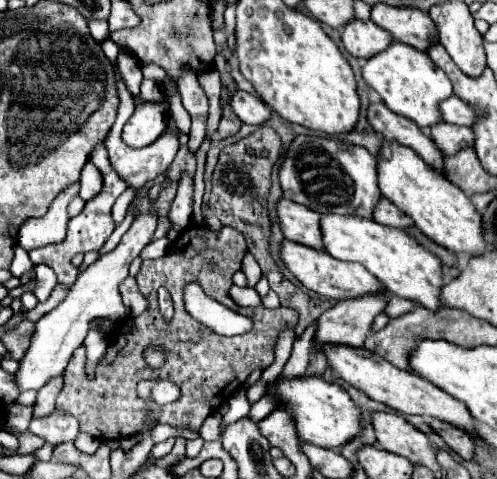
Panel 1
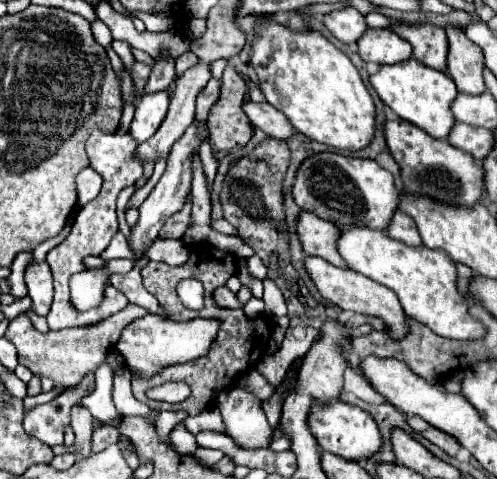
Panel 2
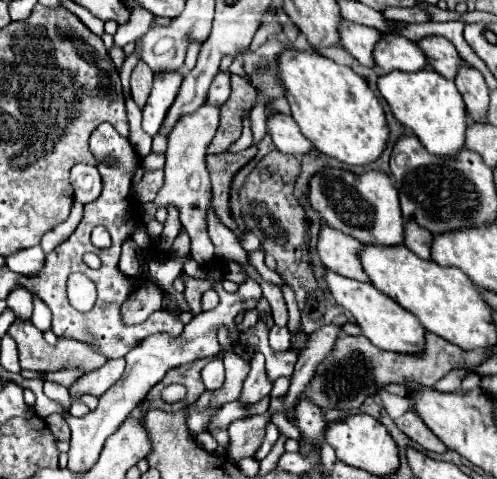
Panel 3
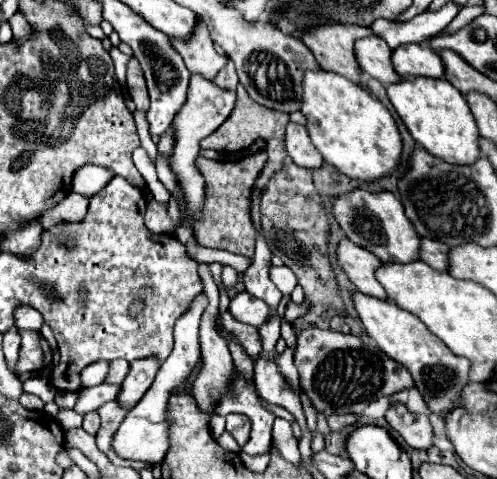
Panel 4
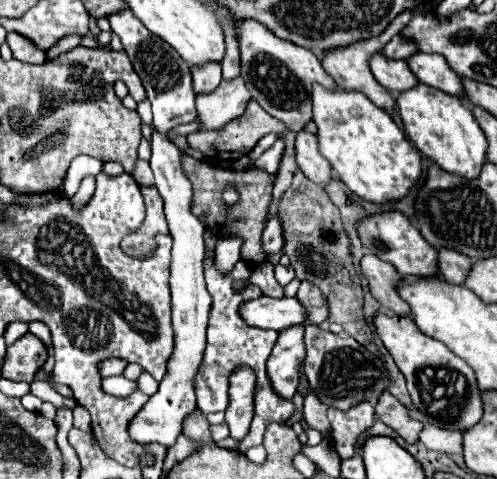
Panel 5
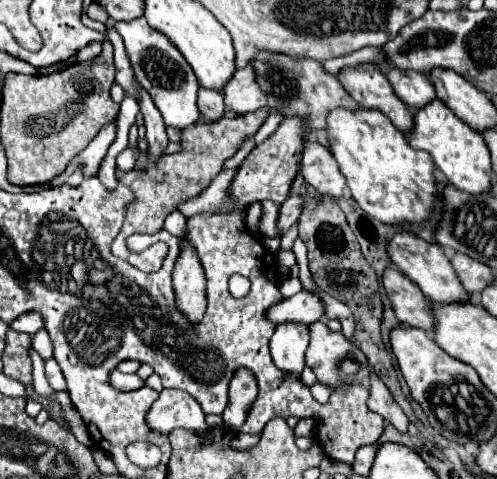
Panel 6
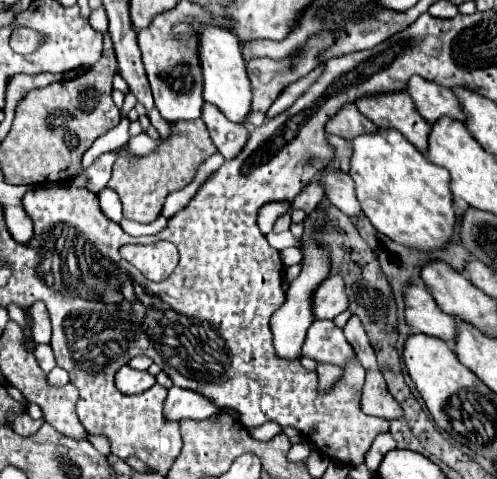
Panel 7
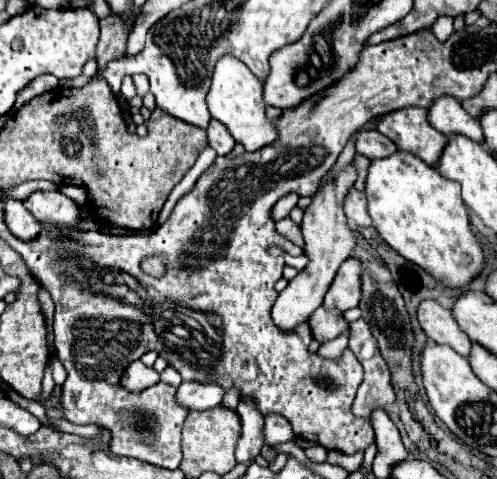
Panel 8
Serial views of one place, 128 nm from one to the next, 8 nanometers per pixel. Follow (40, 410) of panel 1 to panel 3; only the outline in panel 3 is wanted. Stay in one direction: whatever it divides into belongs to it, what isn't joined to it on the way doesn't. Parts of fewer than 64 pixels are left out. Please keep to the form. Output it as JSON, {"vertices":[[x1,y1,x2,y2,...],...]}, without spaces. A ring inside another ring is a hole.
{"vertices":[[146,284,138,288,138,294,128,298,122,308,122,320,130,324,142,324,152,312,162,308,162,296,156,284],[16,320,8,334,16,340,18,344,18,352,20,352,20,366,26,370,34,370,34,372,58,372,58,370,68,370,68,368,78,368,84,374,98,370,100,366,104,366,104,362,108,360,106,356,100,356,100,352,96,352,90,344,84,344,80,340,68,340,68,338,58,338,56,346,50,346,44,338,42,332,30,322,30,320]]}

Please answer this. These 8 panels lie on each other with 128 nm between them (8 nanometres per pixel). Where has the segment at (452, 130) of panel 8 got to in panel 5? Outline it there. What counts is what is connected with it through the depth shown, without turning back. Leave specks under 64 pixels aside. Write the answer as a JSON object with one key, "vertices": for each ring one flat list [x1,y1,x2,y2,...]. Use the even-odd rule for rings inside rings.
{"vertices":[[382,52,370,56,370,70,374,78,394,94,410,90,418,84,418,78,410,72,406,60,388,60]]}

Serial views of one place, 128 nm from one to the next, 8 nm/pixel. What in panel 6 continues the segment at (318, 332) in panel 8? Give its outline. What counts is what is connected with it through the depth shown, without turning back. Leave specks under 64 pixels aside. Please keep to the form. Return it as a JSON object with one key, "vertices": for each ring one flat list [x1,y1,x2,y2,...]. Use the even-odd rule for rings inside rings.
{"vertices":[[316,322,310,326,310,346,306,350,306,364,314,370,320,384,330,390,346,388,348,384,368,384,370,388,370,364,364,352,352,344,344,334,332,332,324,322]]}

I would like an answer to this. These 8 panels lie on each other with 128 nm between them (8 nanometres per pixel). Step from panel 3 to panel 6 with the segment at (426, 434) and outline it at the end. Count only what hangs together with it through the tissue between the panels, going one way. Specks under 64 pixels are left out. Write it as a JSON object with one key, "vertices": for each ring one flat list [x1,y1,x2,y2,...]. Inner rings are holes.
{"vertices":[[372,372,372,388,370,388,370,400,368,400,368,408,376,414,380,414,384,420,388,420,398,432,408,432,410,420,408,416,402,412,402,408,394,402,392,394,388,392,388,388,384,386,384,382]]}

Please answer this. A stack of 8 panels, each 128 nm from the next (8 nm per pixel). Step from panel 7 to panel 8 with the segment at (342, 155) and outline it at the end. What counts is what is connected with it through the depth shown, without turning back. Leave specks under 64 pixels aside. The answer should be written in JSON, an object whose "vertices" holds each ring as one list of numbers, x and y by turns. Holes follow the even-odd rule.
{"vertices":[[356,153,353,163,355,164,357,170,357,180,354,186,356,186,358,190,364,190,364,184,366,181,367,169,370,164,370,160,365,156]]}

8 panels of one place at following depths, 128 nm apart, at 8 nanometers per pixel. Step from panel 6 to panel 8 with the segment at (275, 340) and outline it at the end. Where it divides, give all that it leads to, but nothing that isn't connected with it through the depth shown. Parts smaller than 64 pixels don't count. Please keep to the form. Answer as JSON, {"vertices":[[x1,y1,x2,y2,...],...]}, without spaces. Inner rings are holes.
{"vertices":[[350,164,338,178,328,180,320,186,312,204,304,212,302,236,304,236,304,256,308,258,308,266,300,270,298,276,288,282,288,288,280,292,272,308,272,320,284,334,292,332,296,326,304,324,312,316,312,312,322,304,324,294,336,276,336,270,352,254,354,236,352,236,350,226,346,224,342,202,344,202,346,192,354,186,354,180,356,180,356,170]]}

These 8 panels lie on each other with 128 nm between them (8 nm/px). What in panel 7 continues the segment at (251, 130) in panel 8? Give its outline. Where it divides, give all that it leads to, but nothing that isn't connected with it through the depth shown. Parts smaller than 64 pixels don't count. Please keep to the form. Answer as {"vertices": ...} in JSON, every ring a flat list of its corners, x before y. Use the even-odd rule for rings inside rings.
{"vertices":[[192,20,190,26,198,38,198,58,204,74,204,100,218,106,228,120,242,124,244,116,250,112,252,92,246,76,246,60,242,58,238,38,222,26,214,26,198,20]]}

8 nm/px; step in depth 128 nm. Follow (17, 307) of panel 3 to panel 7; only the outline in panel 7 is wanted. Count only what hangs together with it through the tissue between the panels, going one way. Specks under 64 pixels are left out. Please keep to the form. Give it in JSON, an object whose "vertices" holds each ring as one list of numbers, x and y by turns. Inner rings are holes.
{"vertices":[[36,344,34,346,34,356,36,356,36,360,38,360,38,364,44,372,50,372,56,366,54,352,52,352,50,344]]}

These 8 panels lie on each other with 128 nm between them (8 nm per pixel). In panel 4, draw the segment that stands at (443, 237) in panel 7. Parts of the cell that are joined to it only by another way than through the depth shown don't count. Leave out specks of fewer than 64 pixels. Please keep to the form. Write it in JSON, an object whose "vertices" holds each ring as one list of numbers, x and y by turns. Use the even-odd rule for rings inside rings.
{"vertices":[[324,68,304,70,300,112,306,118,306,130,324,162,342,174,372,182,392,174,402,152,402,138,388,108,360,84]]}

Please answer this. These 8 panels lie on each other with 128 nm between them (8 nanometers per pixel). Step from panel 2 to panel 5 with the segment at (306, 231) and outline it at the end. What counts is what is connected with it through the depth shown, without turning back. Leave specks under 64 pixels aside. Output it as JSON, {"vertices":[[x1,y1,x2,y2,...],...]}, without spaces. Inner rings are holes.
{"vertices":[[366,254,360,260,360,274,368,280,370,294,384,306,394,310,400,316,408,316,410,308,408,304,398,296,396,282,400,280,400,274,396,268,384,260,380,260,374,254]]}

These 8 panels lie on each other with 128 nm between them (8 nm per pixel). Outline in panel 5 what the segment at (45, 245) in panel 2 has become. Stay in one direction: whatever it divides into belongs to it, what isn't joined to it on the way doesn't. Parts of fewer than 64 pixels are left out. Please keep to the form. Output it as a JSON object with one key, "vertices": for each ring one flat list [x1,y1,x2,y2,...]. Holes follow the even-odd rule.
{"vertices":[[86,176,86,178,82,180,78,192,76,192,74,196,70,196,68,200,70,200,72,208,82,208,82,206,92,198,92,194,94,194,94,178,92,178,92,176]]}

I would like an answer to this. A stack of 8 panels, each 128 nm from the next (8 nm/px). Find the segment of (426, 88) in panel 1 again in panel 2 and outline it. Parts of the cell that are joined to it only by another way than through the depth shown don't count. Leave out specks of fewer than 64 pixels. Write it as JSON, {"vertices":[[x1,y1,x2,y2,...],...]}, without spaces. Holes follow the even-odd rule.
{"vertices":[[408,58,400,64,382,64,376,74,370,76,370,84,380,96,384,104,388,104,402,120,412,122,434,138,446,138,450,128,454,126,454,116,450,112,450,104,458,96,458,88,454,80,440,70,428,68,416,58]]}

